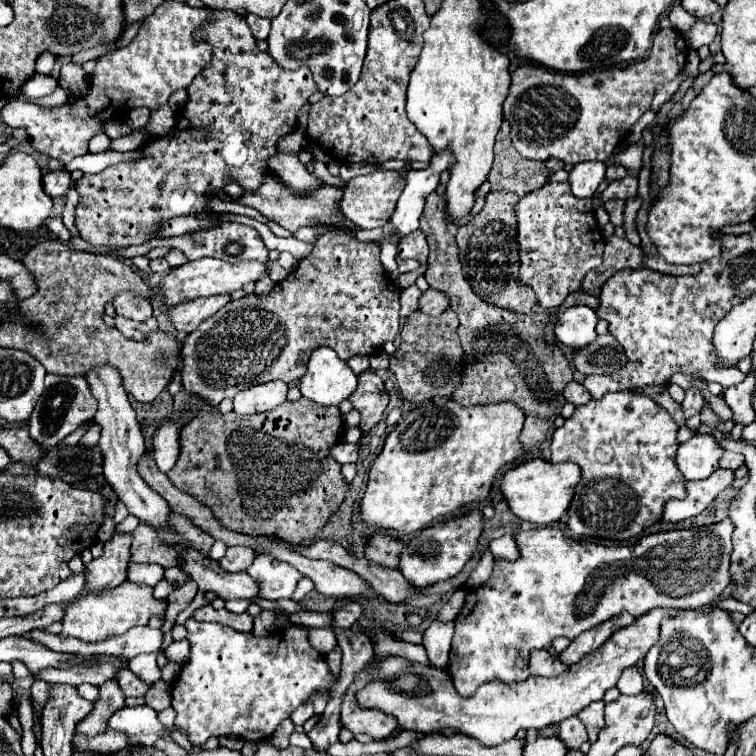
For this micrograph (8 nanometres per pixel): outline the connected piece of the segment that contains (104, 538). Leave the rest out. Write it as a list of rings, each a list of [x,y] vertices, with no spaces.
[[[106,515],[104,523],[97,532],[98,541],[102,543],[109,541],[114,533],[115,527],[113,518]]]

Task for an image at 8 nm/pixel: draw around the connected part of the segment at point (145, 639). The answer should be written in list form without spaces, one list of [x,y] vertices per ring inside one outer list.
[[[137,626],[121,636],[111,636],[109,640],[101,640],[97,644],[85,644],[83,640],[61,640],[57,634],[49,634],[45,630],[29,632],[31,640],[45,644],[45,648],[53,648],[53,652],[73,652],[73,656],[81,656],[81,660],[89,660],[89,656],[125,656],[127,660],[135,658],[143,652],[159,652],[163,644],[163,632],[149,626]]]

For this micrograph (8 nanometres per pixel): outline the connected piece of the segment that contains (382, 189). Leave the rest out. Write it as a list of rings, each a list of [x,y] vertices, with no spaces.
[[[377,170],[373,174],[357,176],[357,178],[349,180],[345,186],[345,194],[341,200],[341,212],[363,230],[381,228],[389,222],[391,214],[395,212],[395,204],[397,204],[399,194],[401,194],[404,186],[405,176],[403,172]]]

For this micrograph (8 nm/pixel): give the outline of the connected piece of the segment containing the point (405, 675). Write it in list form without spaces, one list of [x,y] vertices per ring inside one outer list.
[[[665,608],[651,610],[649,614],[637,618],[635,624],[619,628],[601,648],[589,652],[589,656],[583,656],[577,664],[573,664],[561,676],[555,676],[555,678],[529,676],[527,680],[513,682],[513,684],[501,684],[499,680],[491,680],[491,682],[481,684],[477,688],[477,692],[469,698],[463,698],[463,696],[457,694],[457,690],[453,688],[451,676],[443,668],[423,666],[423,664],[417,664],[417,662],[409,662],[405,658],[385,658],[375,668],[377,670],[377,680],[371,680],[365,688],[361,688],[357,692],[357,702],[363,708],[377,708],[377,710],[397,718],[397,722],[403,730],[433,734],[433,732],[439,732],[443,728],[457,728],[459,732],[479,740],[481,744],[489,744],[489,746],[503,744],[505,740],[513,740],[519,730],[527,730],[527,732],[529,730],[541,730],[545,726],[551,726],[551,724],[557,724],[565,718],[571,718],[577,712],[581,712],[581,708],[589,706],[595,700],[601,700],[603,694],[617,684],[621,672],[629,666],[635,666],[635,662],[641,660],[647,654],[647,650],[659,640],[659,622],[667,616],[673,616],[675,612],[677,610],[665,610]]]

